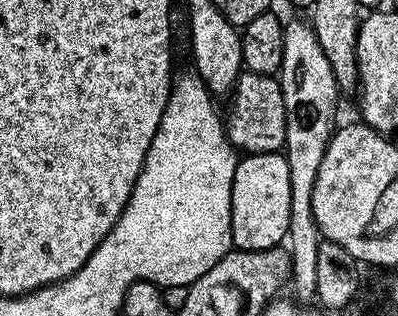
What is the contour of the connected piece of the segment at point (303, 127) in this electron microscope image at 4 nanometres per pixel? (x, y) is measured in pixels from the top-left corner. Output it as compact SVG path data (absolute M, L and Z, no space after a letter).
M288 20L284 24L284 53L281 70L277 74L284 95L287 113L287 137L283 154L291 172L291 221L287 236L287 250L293 259L291 288L298 300L316 300L316 271L319 262L319 245L323 238L315 213L311 209L311 195L315 193L315 177L319 177L320 162L330 143L337 121L337 101L341 91L336 83L331 63L317 41L308 22Z

